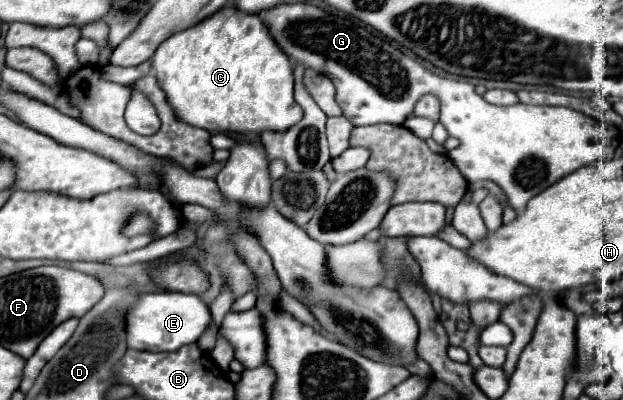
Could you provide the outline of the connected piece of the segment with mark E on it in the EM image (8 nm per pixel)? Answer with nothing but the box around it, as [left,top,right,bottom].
[126,292,210,352]

